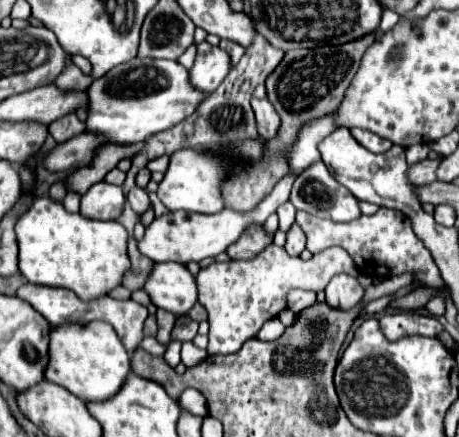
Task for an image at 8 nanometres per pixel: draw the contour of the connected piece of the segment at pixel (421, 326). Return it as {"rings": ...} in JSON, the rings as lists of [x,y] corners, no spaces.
{"rings":[[[415,311],[385,313],[379,319],[379,327],[389,341],[397,341],[397,339],[409,337],[409,335],[435,337],[439,331],[443,331],[443,325],[435,317],[421,315]]]}

